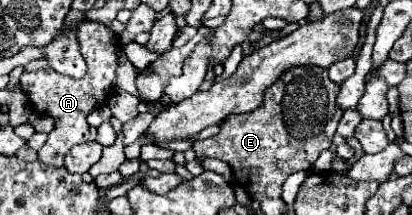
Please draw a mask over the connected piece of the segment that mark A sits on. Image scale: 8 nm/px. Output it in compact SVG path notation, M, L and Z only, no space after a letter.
M84 20L82 24L78 24L76 36L78 36L78 42L80 42L80 52L82 52L82 56L88 64L88 72L86 72L84 78L76 80L76 78L70 78L70 76L60 76L52 68L50 70L38 70L38 72L24 72L20 76L20 86L26 92L32 110L36 114L44 114L44 116L50 116L54 120L54 130L48 134L48 140L44 144L44 148L38 150L38 160L44 162L44 164L52 164L52 166L64 166L64 156L68 154L68 150L74 144L80 144L80 142L88 140L88 128L90 126L88 126L86 118L96 106L102 106L112 96L114 80L116 80L116 68L120 66L120 62L118 62L118 36L108 26L104 26L100 22L94 22L94 20Z

